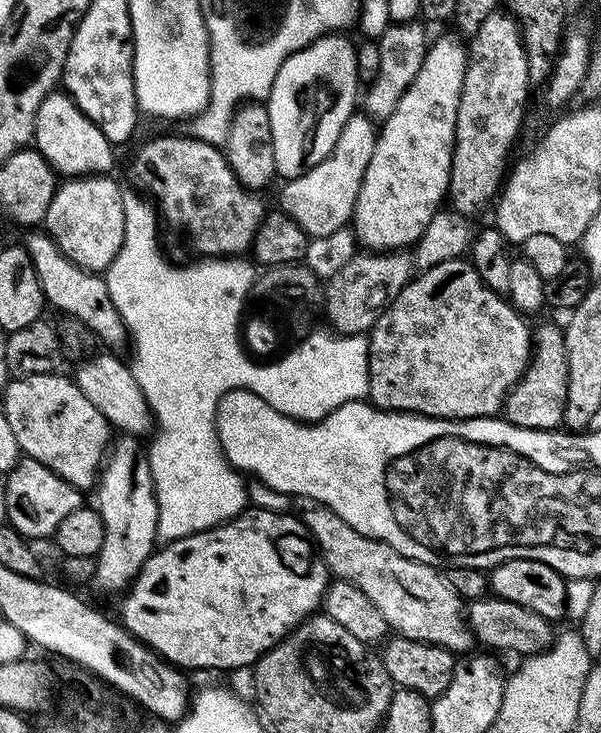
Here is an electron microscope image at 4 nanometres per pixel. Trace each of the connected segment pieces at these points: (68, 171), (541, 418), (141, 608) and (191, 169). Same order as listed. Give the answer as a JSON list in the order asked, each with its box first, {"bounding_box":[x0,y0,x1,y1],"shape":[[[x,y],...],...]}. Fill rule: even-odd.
[{"bounding_box":[34,90,114,178],"shape":[[[54,90],[38,106],[34,147],[44,155],[48,165],[64,178],[102,176],[113,171],[114,146],[63,90]]]},{"bounding_box":[502,324,568,429],"shape":[[[544,324],[540,329],[535,329],[534,351],[528,361],[528,368],[521,374],[520,381],[508,391],[508,398],[502,409],[503,419],[519,428],[559,429],[564,423],[567,389],[568,367],[564,333],[559,327]]]},{"bounding_box":[118,506,329,670],"shape":[[[252,506],[233,520],[157,547],[123,593],[118,619],[128,633],[181,670],[248,670],[323,605],[329,583],[328,567],[320,559],[303,519]]]},{"bounding_box":[132,134,266,258],"shape":[[[191,134],[156,136],[137,150],[132,172],[146,187],[152,188],[153,194],[160,199],[158,208],[162,213],[163,223],[165,220],[170,231],[185,236],[196,254],[204,258],[213,254],[227,254],[236,258],[251,249],[252,239],[266,211],[264,200],[260,197],[263,195],[257,194],[253,189],[244,188],[242,182],[238,182],[234,170],[228,165],[227,155],[217,145],[197,140]]]}]

